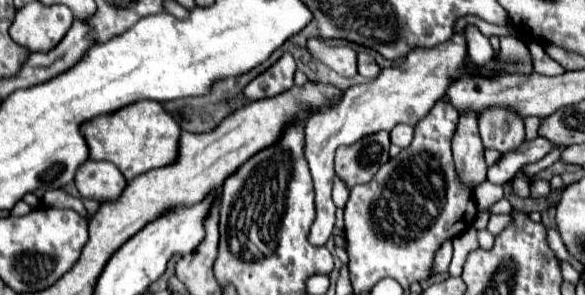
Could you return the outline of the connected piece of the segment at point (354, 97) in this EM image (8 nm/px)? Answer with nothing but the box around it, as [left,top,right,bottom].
[305,32,467,246]

